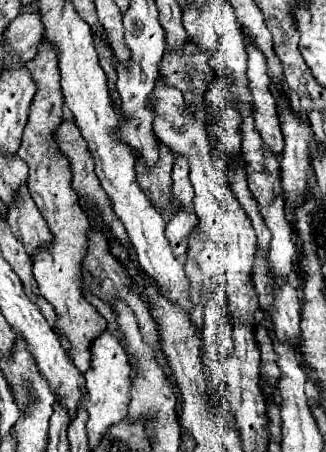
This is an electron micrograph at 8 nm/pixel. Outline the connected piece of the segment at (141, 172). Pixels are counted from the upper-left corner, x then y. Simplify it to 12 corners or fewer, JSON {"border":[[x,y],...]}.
{"border":[[165,144],[153,166],[135,158],[137,182],[155,208],[169,208],[173,160]]}

